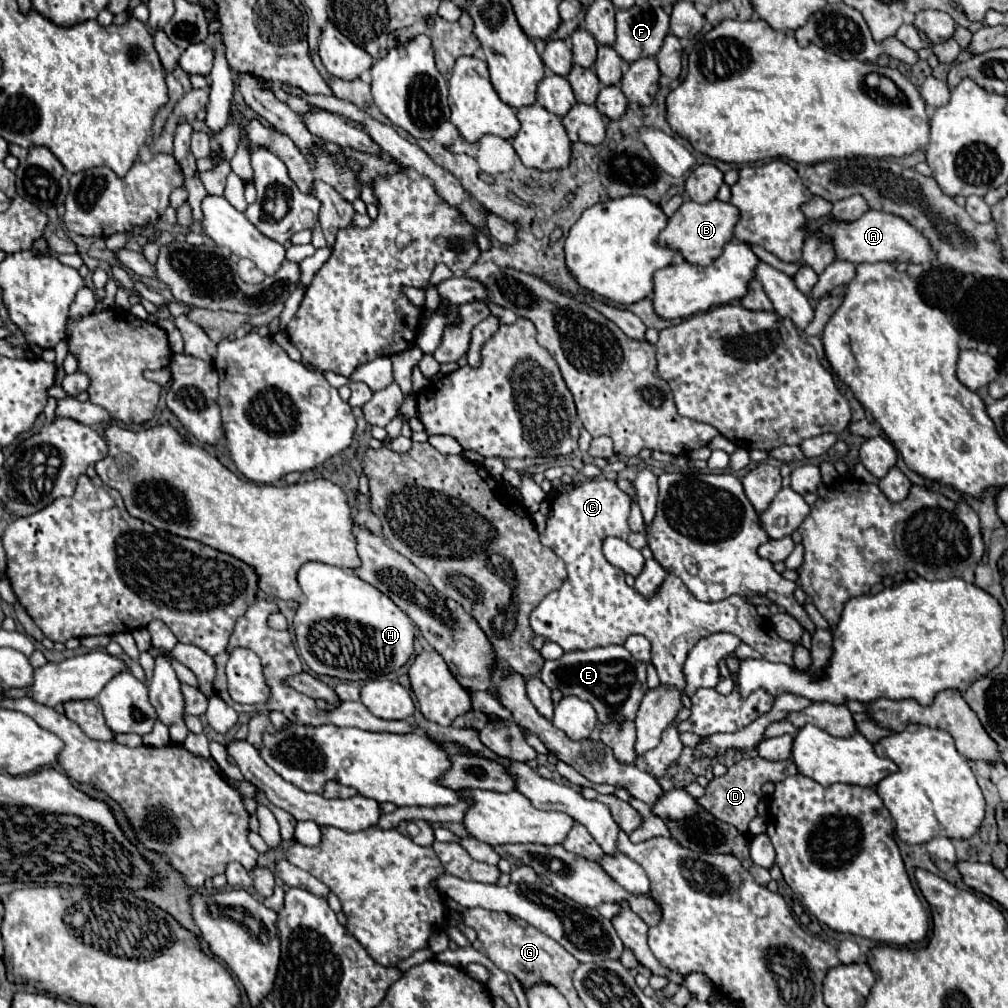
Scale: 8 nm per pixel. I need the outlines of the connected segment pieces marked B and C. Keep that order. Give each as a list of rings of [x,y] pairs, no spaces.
[[[685,201],[673,217],[669,217],[667,227],[659,233],[659,245],[671,247],[673,251],[681,253],[687,263],[693,265],[711,265],[719,255],[725,243],[733,239],[733,227],[739,221],[739,209],[731,203],[723,201],[709,201],[699,205],[695,201]]]
[[[591,479],[587,483],[581,483],[569,491],[559,493],[551,503],[551,517],[547,519],[547,529],[541,533],[541,543],[551,547],[567,565],[567,581],[555,591],[551,591],[531,613],[531,629],[533,635],[541,635],[547,643],[557,643],[563,647],[563,651],[577,651],[577,649],[593,649],[593,647],[607,647],[607,645],[623,645],[625,639],[633,633],[643,635],[651,643],[653,651],[653,665],[659,673],[659,679],[664,686],[683,685],[683,663],[687,659],[687,653],[691,647],[717,631],[729,631],[737,635],[743,643],[759,651],[767,661],[775,663],[787,663],[793,665],[793,643],[779,639],[775,635],[775,629],[767,619],[761,619],[755,611],[755,605],[747,603],[745,597],[731,595],[719,603],[701,603],[697,601],[687,587],[683,587],[683,581],[677,575],[667,575],[667,579],[659,585],[659,591],[651,599],[639,595],[635,587],[629,587],[625,583],[625,573],[619,571],[619,567],[611,565],[603,553],[601,553],[601,541],[607,535],[615,537],[627,537],[629,535],[629,505],[631,499],[627,493],[623,493],[615,481],[597,481]]]

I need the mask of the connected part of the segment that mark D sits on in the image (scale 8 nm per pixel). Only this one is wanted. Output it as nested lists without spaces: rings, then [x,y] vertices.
[[[743,757],[723,777],[713,777],[705,787],[705,795],[697,799],[697,803],[707,809],[715,819],[723,823],[731,823],[737,831],[747,833],[749,821],[757,815],[757,803],[761,801],[761,787],[763,783],[779,783],[791,775],[795,775],[795,763],[791,759],[785,761],[765,761],[761,757]]]

